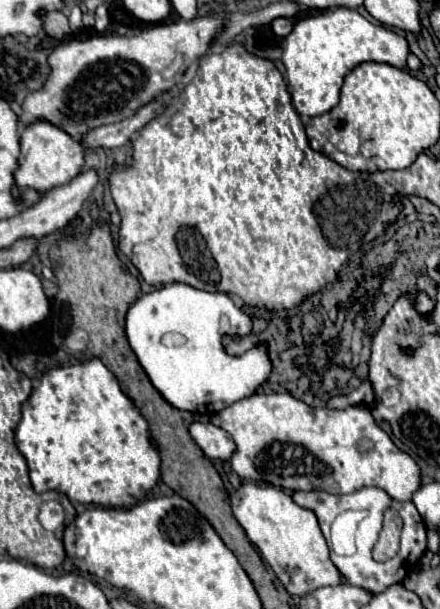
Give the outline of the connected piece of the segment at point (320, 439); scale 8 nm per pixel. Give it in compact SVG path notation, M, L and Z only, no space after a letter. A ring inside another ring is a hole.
M254 393L218 411L212 423L232 435L236 451L230 465L242 479L290 491L318 489L326 493L352 493L370 485L386 491L394 501L410 501L420 489L420 465L394 445L364 407L348 407L344 411L314 409L290 393ZM362 439L372 443L366 453L356 449Z

